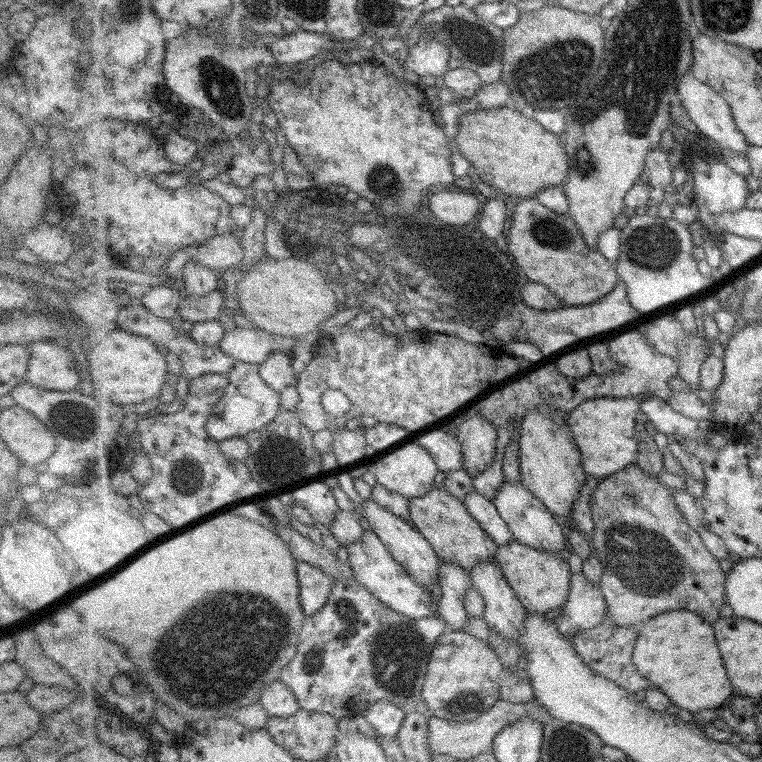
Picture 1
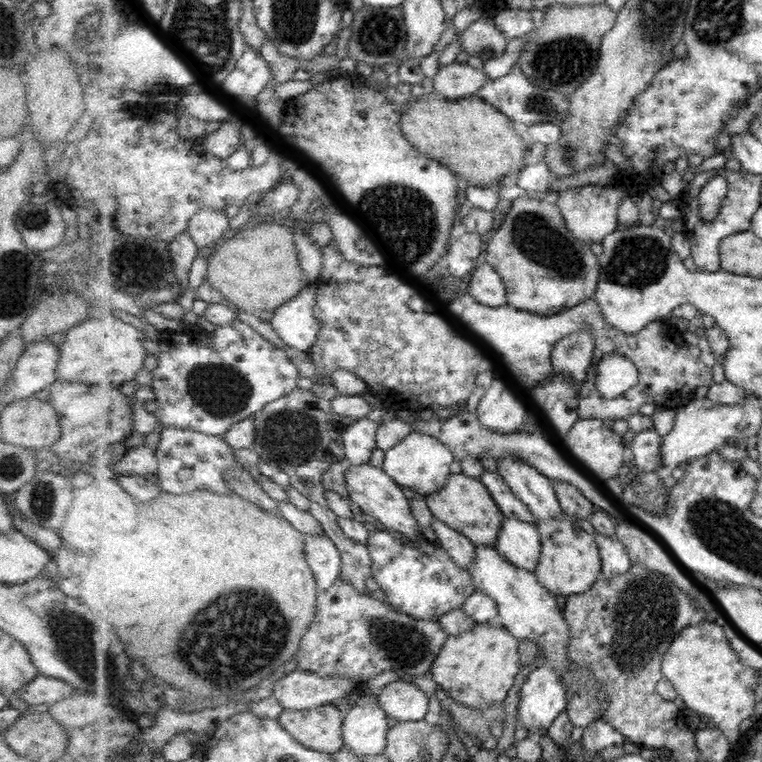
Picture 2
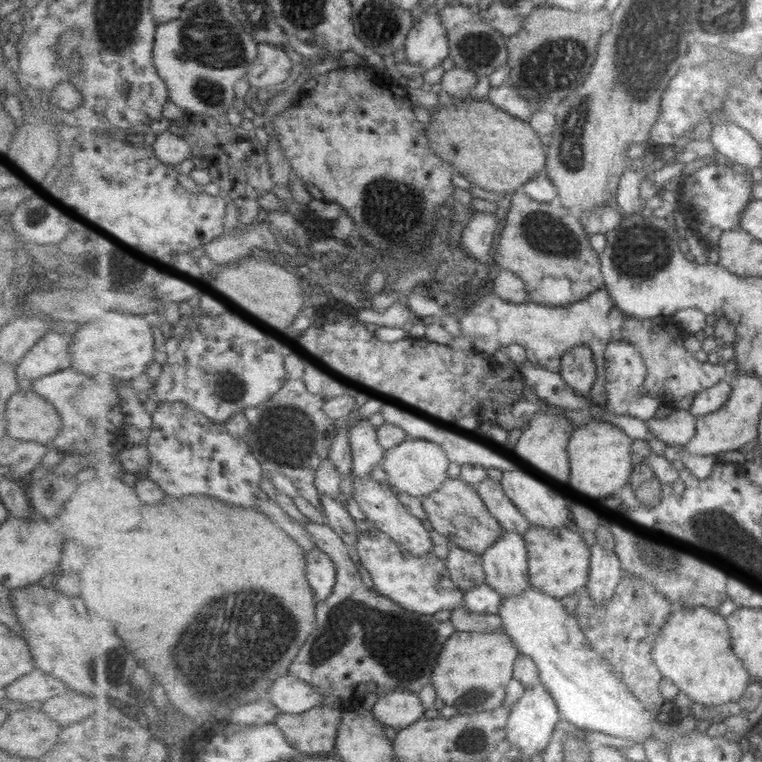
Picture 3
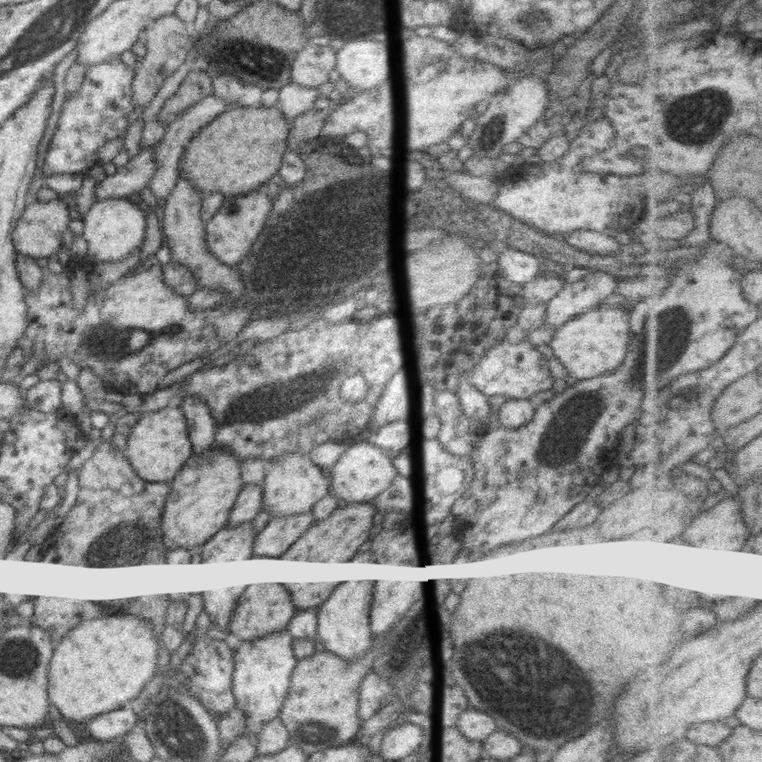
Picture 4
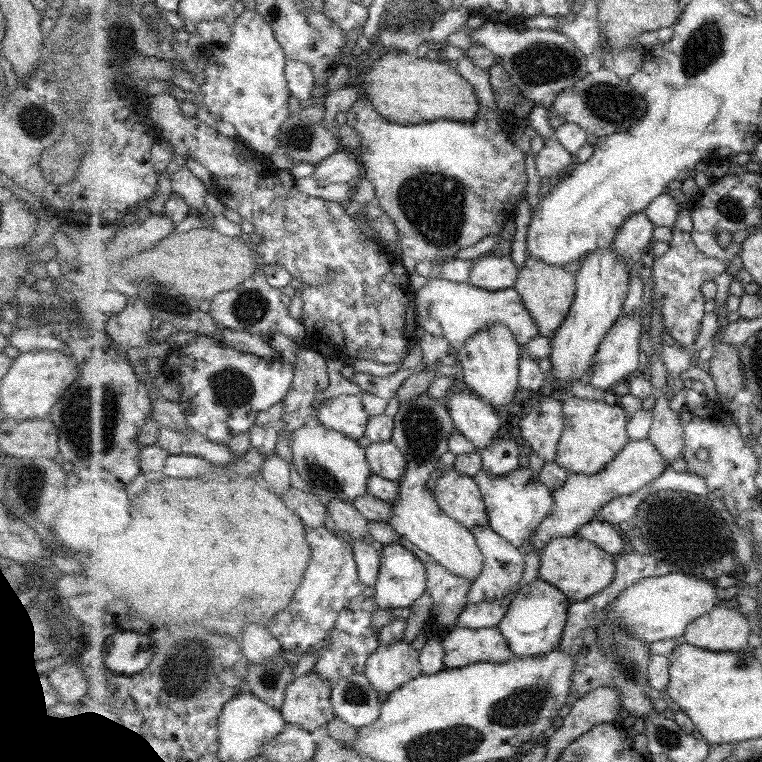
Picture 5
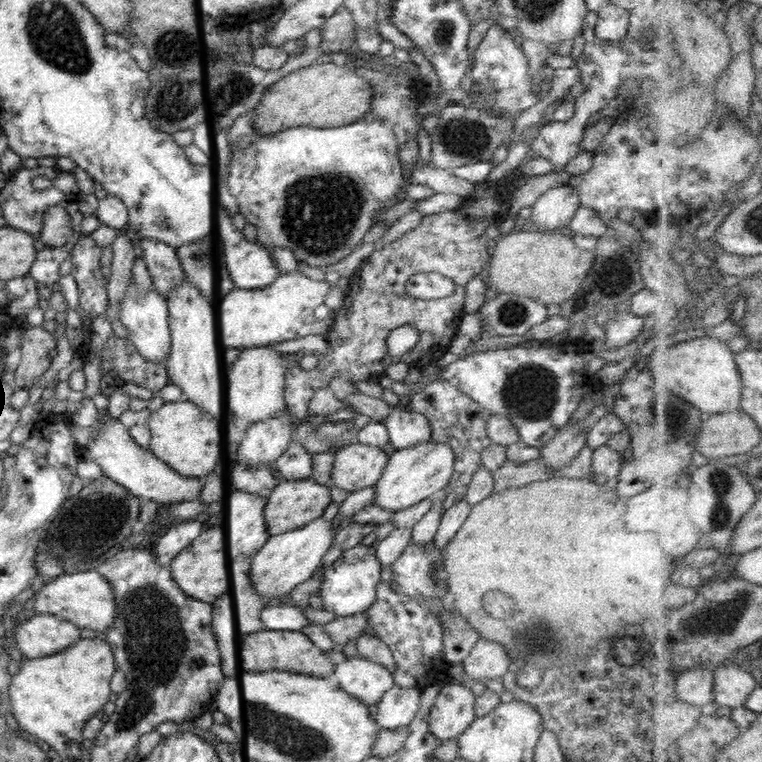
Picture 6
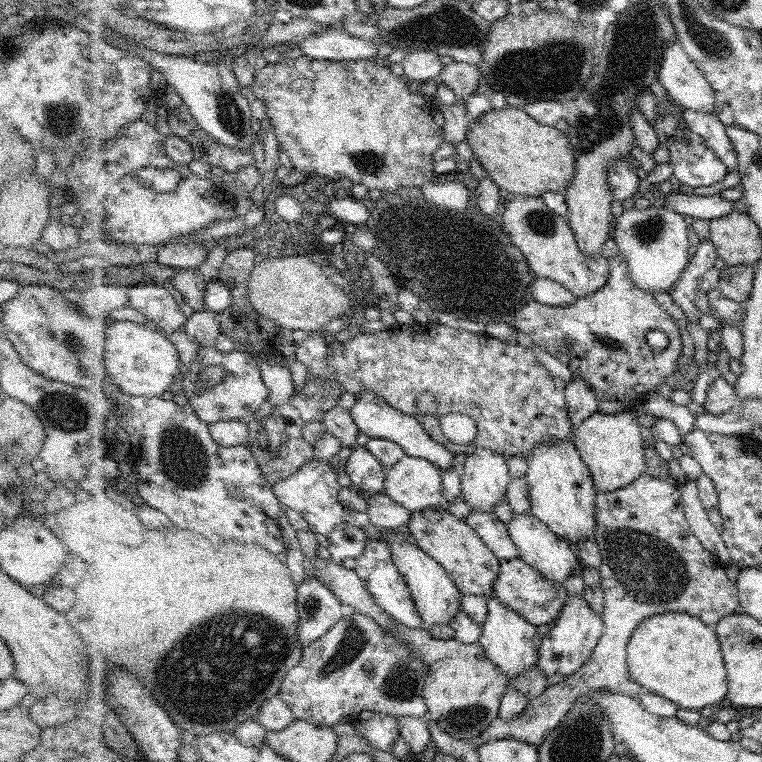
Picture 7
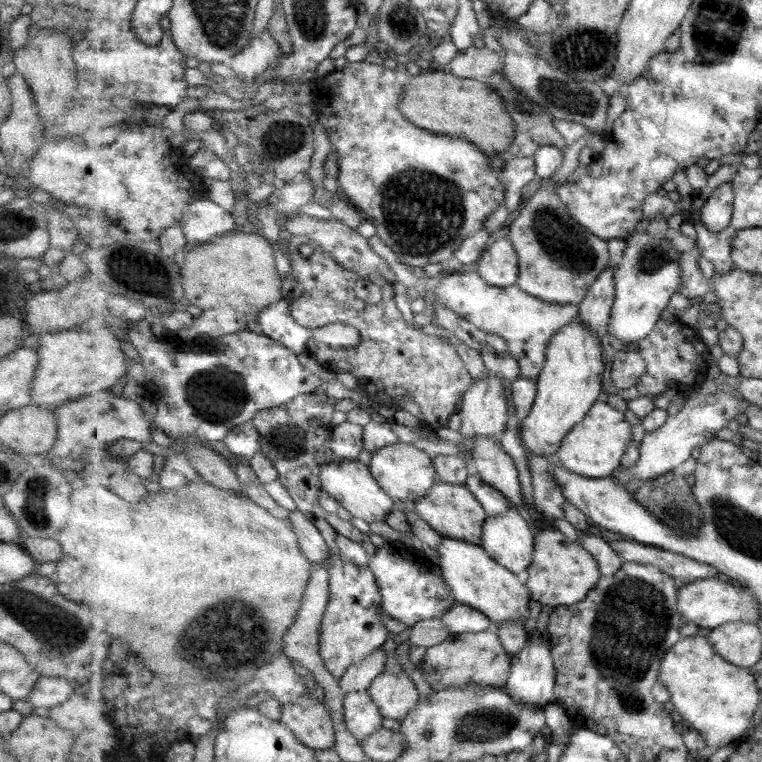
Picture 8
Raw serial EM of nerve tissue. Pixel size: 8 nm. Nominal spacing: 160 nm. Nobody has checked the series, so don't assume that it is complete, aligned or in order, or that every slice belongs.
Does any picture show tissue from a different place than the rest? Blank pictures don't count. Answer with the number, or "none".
none

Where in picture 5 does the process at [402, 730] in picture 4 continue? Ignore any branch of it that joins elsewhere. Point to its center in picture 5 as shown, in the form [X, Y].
[390, 668]

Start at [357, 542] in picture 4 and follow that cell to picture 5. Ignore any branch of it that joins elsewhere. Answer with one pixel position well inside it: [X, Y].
[458, 494]

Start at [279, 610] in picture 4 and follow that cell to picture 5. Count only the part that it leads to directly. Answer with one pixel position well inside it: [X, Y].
[580, 569]

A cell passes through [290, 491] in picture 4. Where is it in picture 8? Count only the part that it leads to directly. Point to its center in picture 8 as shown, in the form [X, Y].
[485, 411]

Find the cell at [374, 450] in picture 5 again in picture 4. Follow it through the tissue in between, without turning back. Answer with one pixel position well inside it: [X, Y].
[360, 473]

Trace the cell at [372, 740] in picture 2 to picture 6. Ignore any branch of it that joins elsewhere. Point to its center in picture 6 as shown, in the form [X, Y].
[394, 710]

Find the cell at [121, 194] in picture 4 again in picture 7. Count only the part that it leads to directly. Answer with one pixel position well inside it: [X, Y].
[708, 208]

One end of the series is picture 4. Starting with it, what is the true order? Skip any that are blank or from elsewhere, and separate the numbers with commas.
4, 7, 1, 3, 2, 8, 6, 5

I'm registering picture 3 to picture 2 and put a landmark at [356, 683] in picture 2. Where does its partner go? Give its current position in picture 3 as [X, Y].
[354, 682]

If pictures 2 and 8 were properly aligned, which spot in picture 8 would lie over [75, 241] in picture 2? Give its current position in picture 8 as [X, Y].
[66, 250]

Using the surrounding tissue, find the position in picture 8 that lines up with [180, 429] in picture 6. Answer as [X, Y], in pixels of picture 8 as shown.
[595, 430]

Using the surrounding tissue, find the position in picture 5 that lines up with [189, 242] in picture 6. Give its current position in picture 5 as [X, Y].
[587, 243]

